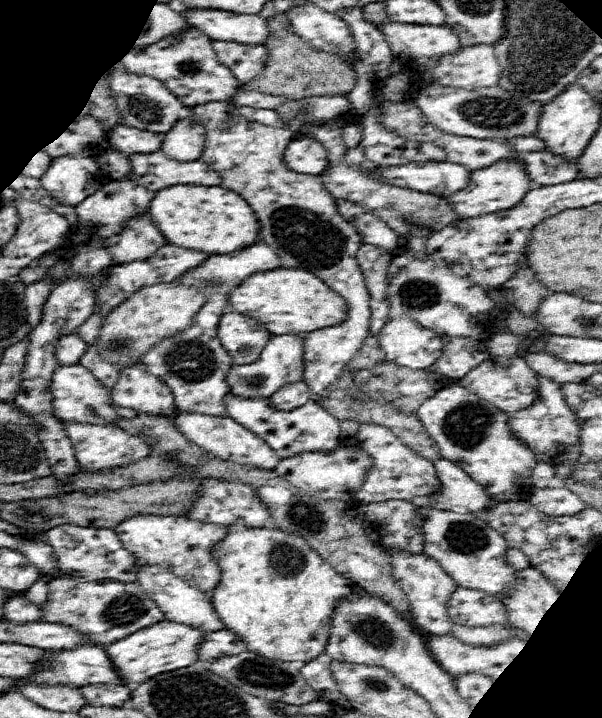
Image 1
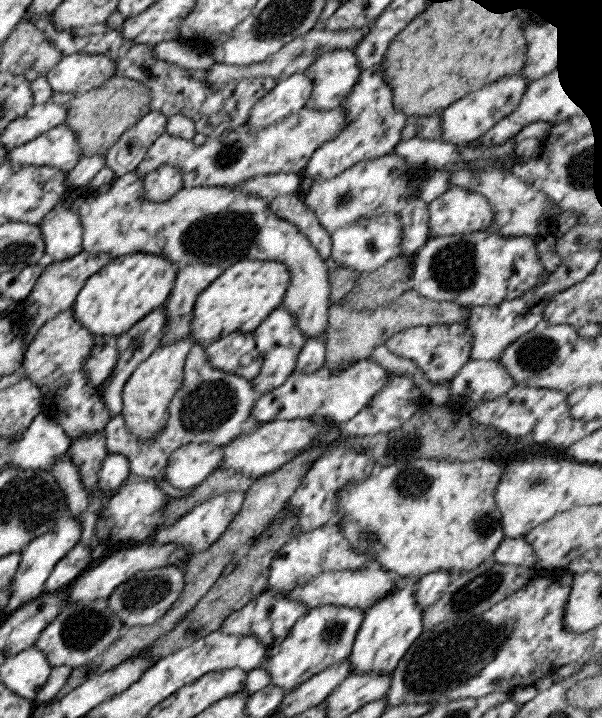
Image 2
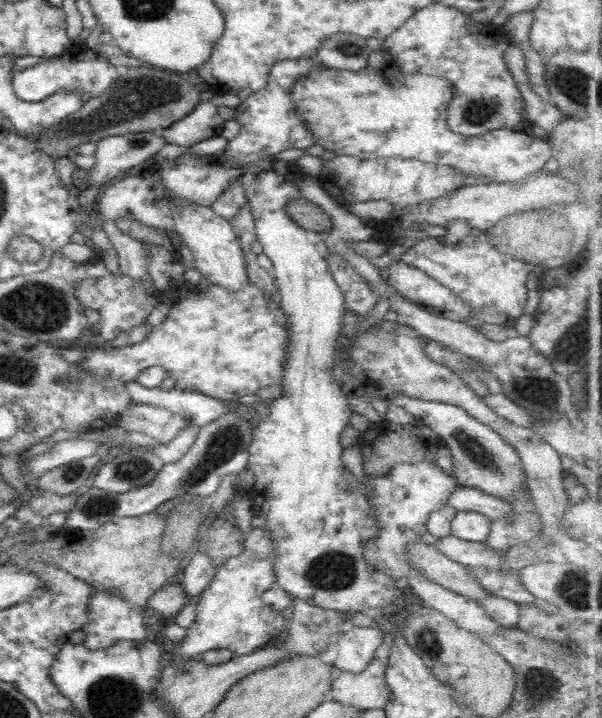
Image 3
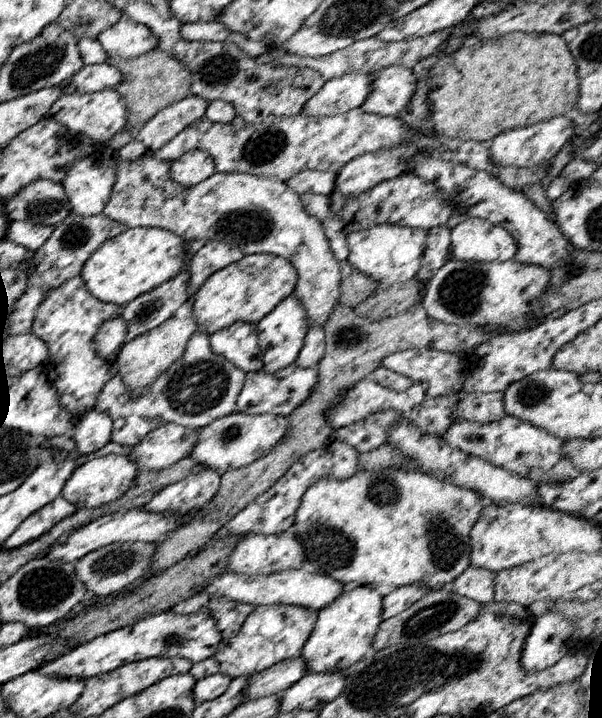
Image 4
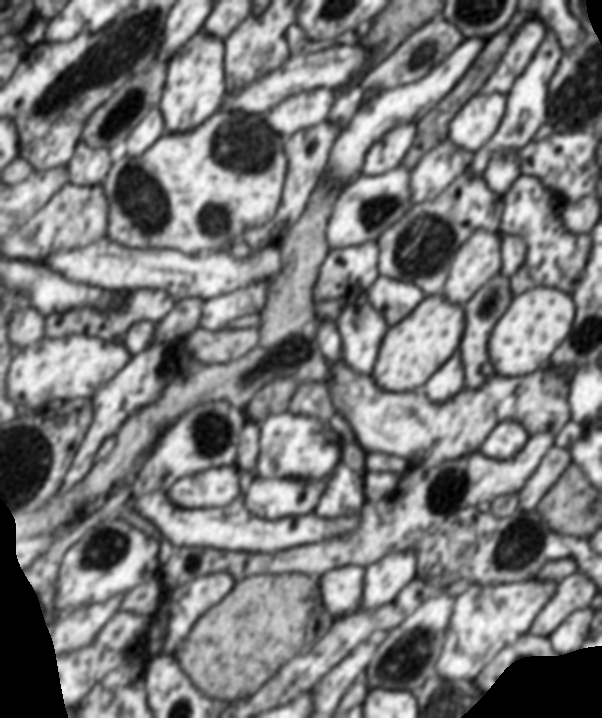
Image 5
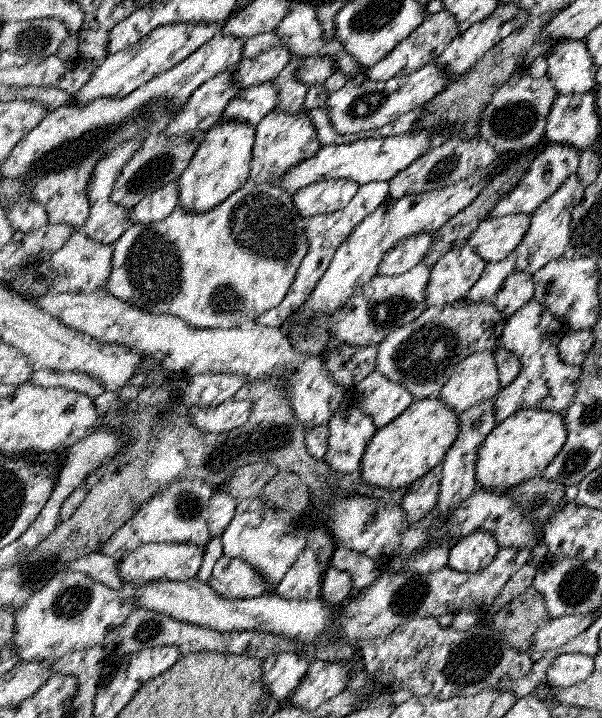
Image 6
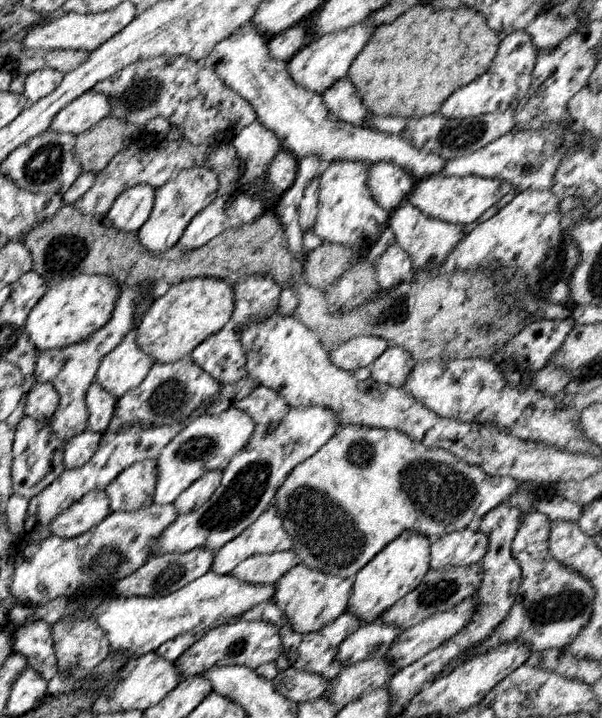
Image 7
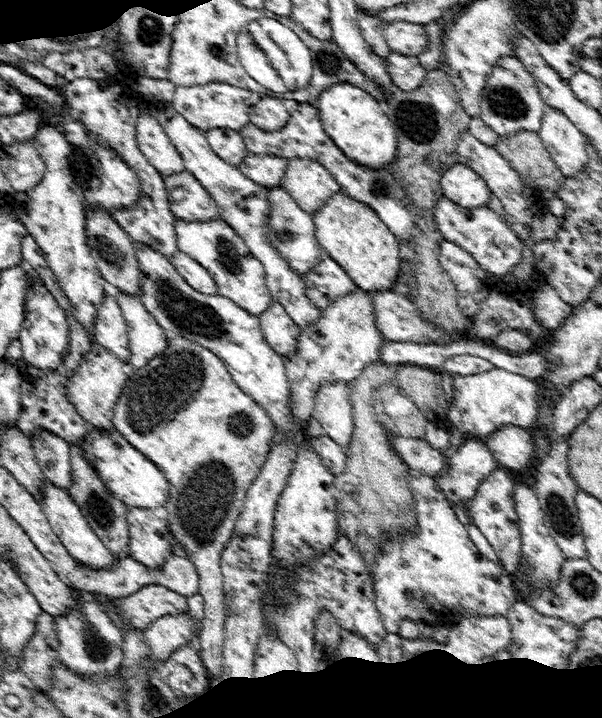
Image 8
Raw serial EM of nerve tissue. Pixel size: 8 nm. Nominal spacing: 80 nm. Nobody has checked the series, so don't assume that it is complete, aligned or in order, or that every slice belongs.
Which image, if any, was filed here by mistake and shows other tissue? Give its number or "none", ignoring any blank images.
3

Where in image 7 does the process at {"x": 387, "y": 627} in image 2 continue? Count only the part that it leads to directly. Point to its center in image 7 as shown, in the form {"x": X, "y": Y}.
{"x": 399, "y": 567}

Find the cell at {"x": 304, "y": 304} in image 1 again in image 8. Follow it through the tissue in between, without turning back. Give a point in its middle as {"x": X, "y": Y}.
{"x": 352, "y": 235}

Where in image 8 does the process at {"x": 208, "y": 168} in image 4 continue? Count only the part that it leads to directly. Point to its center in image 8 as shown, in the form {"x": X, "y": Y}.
{"x": 464, "y": 187}

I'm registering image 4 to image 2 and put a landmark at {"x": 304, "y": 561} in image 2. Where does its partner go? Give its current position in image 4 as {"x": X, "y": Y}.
{"x": 270, "y": 559}

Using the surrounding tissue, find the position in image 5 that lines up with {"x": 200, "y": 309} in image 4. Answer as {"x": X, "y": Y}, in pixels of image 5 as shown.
{"x": 445, "y": 317}

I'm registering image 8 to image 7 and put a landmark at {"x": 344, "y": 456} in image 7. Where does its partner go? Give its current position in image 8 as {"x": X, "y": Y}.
{"x": 232, "y": 413}

